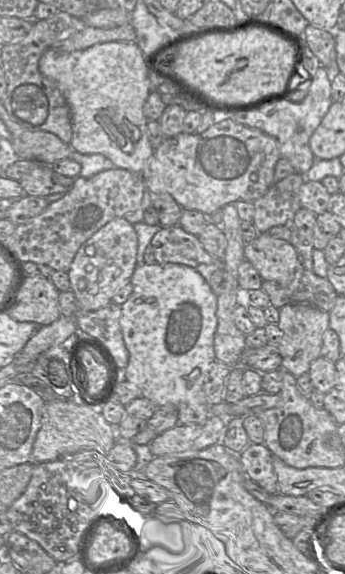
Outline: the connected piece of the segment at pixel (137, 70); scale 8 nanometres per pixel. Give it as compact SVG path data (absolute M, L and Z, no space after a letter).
M105 42L95 44L89 48L73 52L63 52L55 49L46 50L39 60L39 71L41 74L51 80L53 80L65 100L67 101L72 121L73 136L70 141L71 148L81 154L101 154L111 160L116 168L129 170L136 174L142 174L147 161L151 158L154 152L154 148L150 144L147 130L148 119L143 113L143 105L150 94L150 76L147 69L147 57L143 55L141 49L136 42Z

